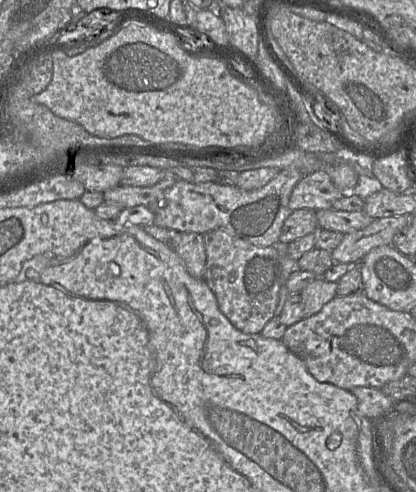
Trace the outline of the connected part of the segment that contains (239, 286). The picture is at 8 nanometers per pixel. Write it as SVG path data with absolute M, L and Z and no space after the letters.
M224 230L203 234L206 268L204 281L216 296L220 311L240 331L258 334L274 317L279 316L289 292L286 282L295 272L297 261L287 254L284 243L260 247Z

